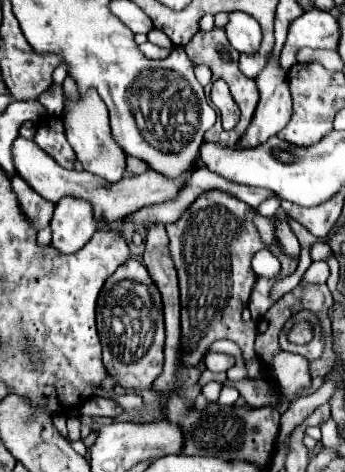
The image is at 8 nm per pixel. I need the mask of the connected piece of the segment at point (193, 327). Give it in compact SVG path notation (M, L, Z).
M207 193L207 197L199 197L199 201L195 201L195 205L191 205L191 209L187 209L187 213L183 213L183 217L175 221L175 225L167 227L169 251L177 269L179 289L181 289L181 351L185 367L197 365L205 355L205 351L209 349L209 345L219 339L235 341L243 351L243 359L257 357L253 349L255 323L241 321L241 313L243 309L247 309L253 285L257 281L257 275L251 271L251 259L263 247L271 249L279 241L275 237L269 245L263 243L253 223L255 215L257 211L249 207L245 207L243 213L243 203L235 197L227 197L225 193Z

